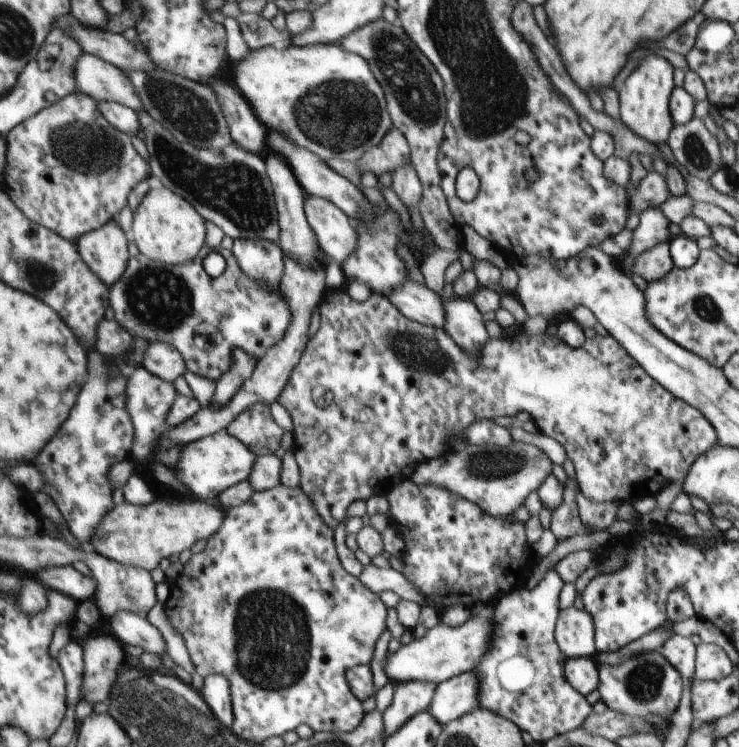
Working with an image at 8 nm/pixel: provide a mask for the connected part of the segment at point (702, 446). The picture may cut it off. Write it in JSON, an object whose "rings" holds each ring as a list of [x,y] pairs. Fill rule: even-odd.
{"rings":[[[341,288],[329,290],[325,294],[324,300],[318,307],[320,317],[322,317],[320,328],[312,338],[309,338],[303,356],[292,370],[289,382],[276,400],[288,411],[292,423],[294,423],[292,452],[300,472],[299,488],[313,500],[314,507],[316,507],[322,521],[334,529],[342,520],[345,522],[348,518],[346,517],[346,510],[352,502],[361,499],[366,501],[375,495],[386,496],[394,489],[394,486],[400,485],[406,479],[411,479],[419,465],[442,456],[444,452],[448,452],[456,444],[462,444],[465,439],[465,430],[475,421],[481,419],[492,421],[498,416],[515,417],[520,412],[530,414],[540,432],[558,441],[564,447],[566,455],[574,465],[579,492],[587,500],[595,502],[616,501],[633,504],[644,495],[655,497],[666,485],[674,481],[684,482],[689,475],[689,470],[694,466],[694,462],[717,445],[715,430],[709,421],[696,408],[692,408],[684,400],[676,398],[668,390],[664,390],[656,380],[650,378],[628,355],[628,352],[618,344],[617,340],[610,335],[602,337],[593,333],[588,336],[583,346],[573,348],[568,343],[565,344],[561,339],[558,339],[556,335],[548,336],[545,333],[530,335],[523,330],[515,333],[508,332],[501,338],[489,336],[489,340],[482,346],[479,355],[473,357],[468,351],[464,351],[458,346],[444,328],[422,325],[417,321],[405,318],[384,295],[374,291],[371,293],[366,302],[352,300],[349,294]],[[342,362],[344,364],[350,362],[354,366],[360,364],[362,368],[366,366],[366,370],[374,362],[376,368],[368,370],[368,374],[364,370],[364,378],[362,376],[356,376],[356,378],[354,376],[342,376]]]}

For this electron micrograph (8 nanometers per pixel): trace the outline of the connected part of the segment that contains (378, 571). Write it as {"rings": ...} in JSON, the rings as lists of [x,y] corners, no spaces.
{"rings":[[[372,563],[364,567],[360,582],[371,592],[380,595],[382,592],[394,592],[400,599],[426,605],[425,599],[400,572],[392,568],[376,568]]]}

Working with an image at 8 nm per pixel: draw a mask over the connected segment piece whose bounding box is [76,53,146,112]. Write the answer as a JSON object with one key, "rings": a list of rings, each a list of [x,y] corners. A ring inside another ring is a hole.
{"rings":[[[85,53],[77,63],[78,91],[98,102],[115,101],[137,112],[146,111],[136,86],[124,70],[91,53]]]}

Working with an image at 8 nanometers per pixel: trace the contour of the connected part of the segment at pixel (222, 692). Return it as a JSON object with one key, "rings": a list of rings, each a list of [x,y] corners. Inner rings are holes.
{"rings":[[[220,674],[204,678],[203,697],[213,708],[220,722],[231,727],[234,718],[229,681]]]}

